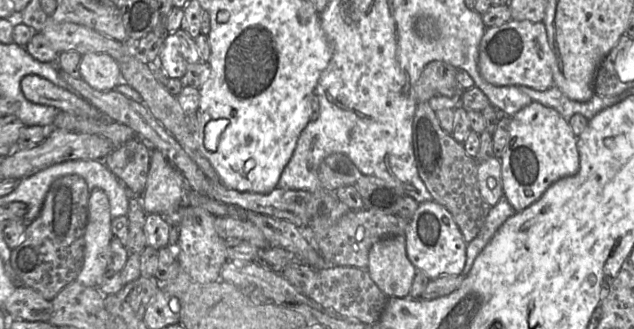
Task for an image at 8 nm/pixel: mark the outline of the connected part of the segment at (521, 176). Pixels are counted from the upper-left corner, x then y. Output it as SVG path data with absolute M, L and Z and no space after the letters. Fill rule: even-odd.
M532 101L510 118L508 141L500 162L504 196L520 213L537 202L554 183L579 171L577 137L560 113Z

